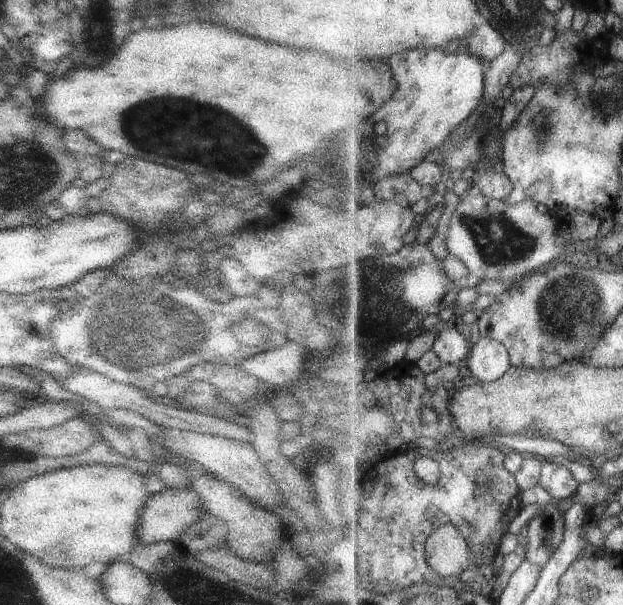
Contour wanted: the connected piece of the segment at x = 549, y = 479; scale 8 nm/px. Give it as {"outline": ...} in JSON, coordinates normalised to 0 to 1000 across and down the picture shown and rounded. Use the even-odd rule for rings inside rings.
{"outline":[[[876,760],[872,764],[867,792],[868,805],[892,825],[918,823],[931,805],[931,797],[913,772]]]}

